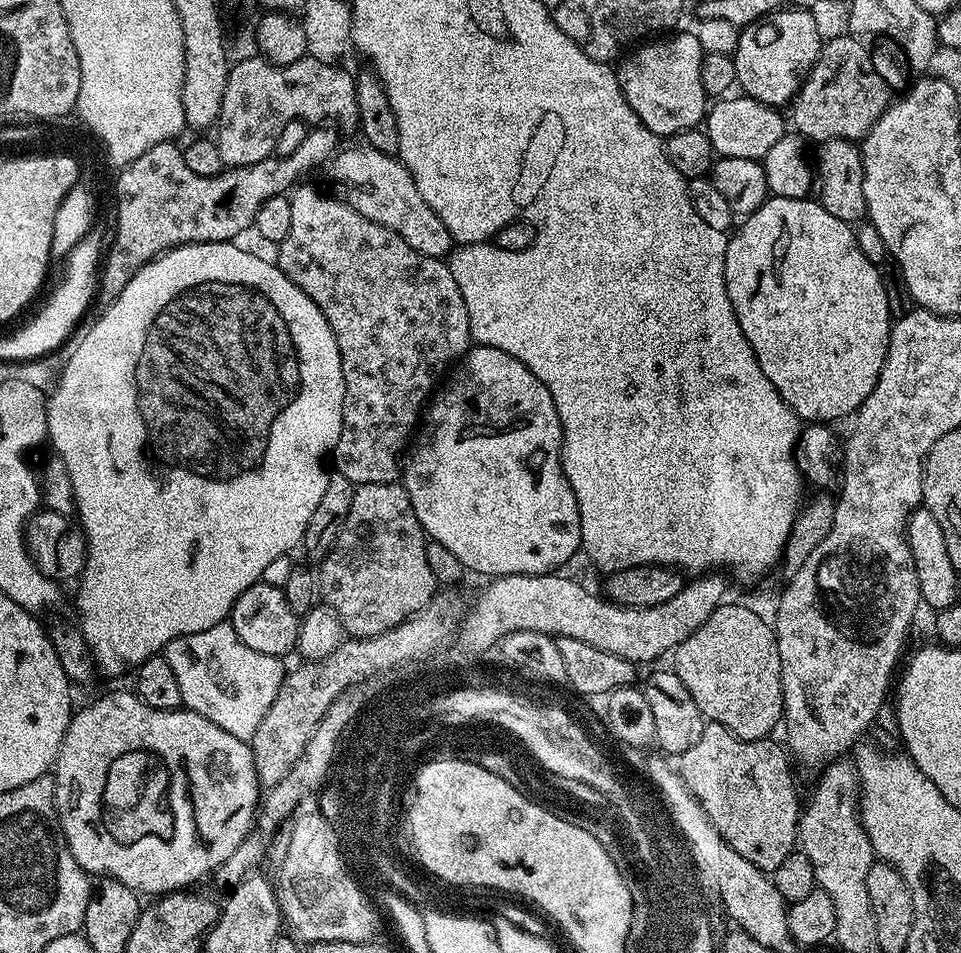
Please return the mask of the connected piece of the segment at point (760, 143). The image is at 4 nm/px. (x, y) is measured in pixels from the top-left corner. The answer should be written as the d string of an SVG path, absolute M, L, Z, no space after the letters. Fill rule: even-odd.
M743 94L720 98L707 109L706 131L717 157L750 158L763 161L786 131L786 120L771 104L763 104Z

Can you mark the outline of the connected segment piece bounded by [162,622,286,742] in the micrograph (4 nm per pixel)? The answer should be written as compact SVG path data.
M225 622L218 626L210 626L210 630L202 630L198 634L186 634L164 649L164 657L170 662L170 670L174 670L174 678L178 678L183 707L190 712L202 714L214 726L226 730L226 734L234 734L234 738L245 742L251 741L254 730L262 723L262 718L274 702L286 673L285 666L277 657L270 654L258 654L258 650L250 650L238 634L234 634L231 623Z

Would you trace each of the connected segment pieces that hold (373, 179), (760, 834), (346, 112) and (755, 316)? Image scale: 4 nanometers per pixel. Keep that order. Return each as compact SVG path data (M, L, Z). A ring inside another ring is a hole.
M367 146L360 148L348 148L337 151L330 161L332 168L332 180L336 183L335 195L350 205L364 218L370 218L370 222L378 222L394 234L398 234L414 250L418 250L420 256L434 256L444 258L453 251L454 241L450 230L426 206L426 198L418 194L418 186L414 186L414 178L408 172L408 168L396 156L382 154L382 150L374 150Z
M708 722L702 738L678 757L680 777L704 807L718 834L746 862L754 862L769 874L797 847L802 811L802 800L796 797L792 781L789 753L783 743L774 741L743 740L720 724Z
M252 54L249 60L238 61L237 64L235 61L228 69L220 119L214 128L214 139L225 166L245 168L273 155L282 134L282 126L286 126L286 122L303 120L309 126L335 126L341 133L355 133L360 122L356 77L342 67L344 66L339 63L327 64L309 55L303 56L298 62L290 62L290 66L272 64L256 54Z
M772 196L764 201L763 206L754 214L743 217L740 229L737 227L735 231L731 233L728 249L726 250L726 258L724 259L724 285L728 291L728 297L732 303L732 309L734 314L738 318L738 326L742 326L742 334L746 334L746 342L750 342L750 346L754 350L754 354L758 358L758 366L762 366L762 374L766 374L766 378L770 378L770 382L774 382L774 390L778 390L778 394L786 401L793 410L795 410L797 416L804 422L832 422L828 420L840 420L843 416L851 417L862 406L862 402L866 402L866 398L870 398L870 390L874 390L874 386L878 382L878 374L882 370L884 365L884 359L888 353L888 335L892 332L892 325L894 319L888 312L886 290L883 286L883 278L881 276L881 269L875 264L872 265L872 260L866 253L860 249L860 244L856 241L856 236L853 225L842 222L838 218L834 218L834 214L829 214L822 205L815 199L805 198L799 200L798 198L782 198L781 196Z

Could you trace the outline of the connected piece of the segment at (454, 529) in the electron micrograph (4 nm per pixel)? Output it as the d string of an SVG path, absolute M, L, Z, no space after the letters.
M485 344L469 347L455 367L451 369L447 380L448 385L444 389L441 387L435 393L431 403L427 405L426 415L402 460L402 483L408 491L408 497L414 506L414 514L424 527L427 539L442 542L442 546L446 546L446 550L453 552L458 557L458 562L462 562L462 566L469 573L477 572L478 575L484 576L483 578L513 576L514 574L547 576L563 569L560 567L575 552L579 553L582 548L580 515L578 514L578 502L574 498L574 490L564 473L562 463L564 428L560 425L558 410L554 406L554 398L550 394L550 390L546 386L542 386L542 382L538 382L538 378L534 378L532 371L522 362L518 362L518 358L506 354L506 350L498 350Z

